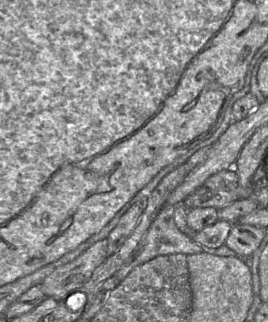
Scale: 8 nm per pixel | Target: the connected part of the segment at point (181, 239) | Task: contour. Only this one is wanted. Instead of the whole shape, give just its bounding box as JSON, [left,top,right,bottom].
[113,203,212,281]

